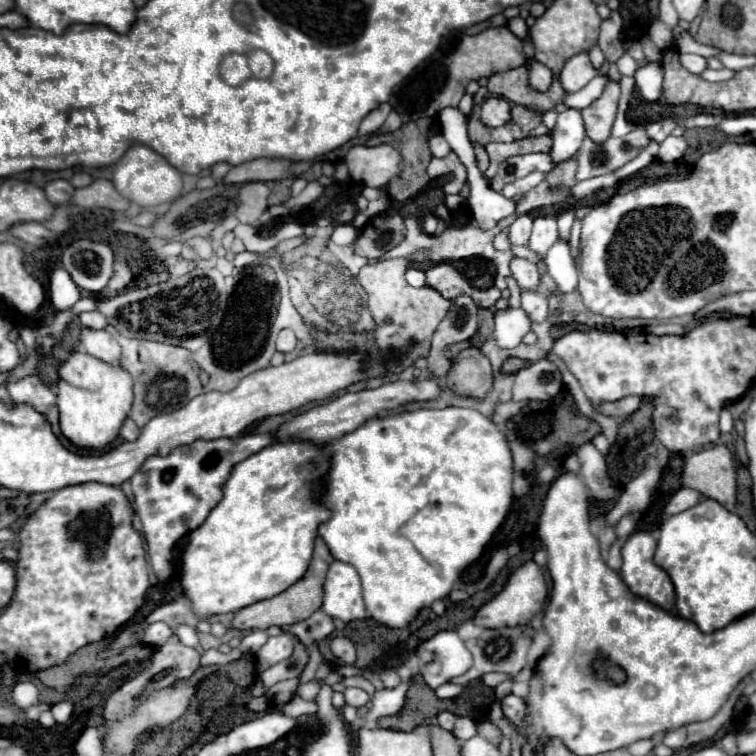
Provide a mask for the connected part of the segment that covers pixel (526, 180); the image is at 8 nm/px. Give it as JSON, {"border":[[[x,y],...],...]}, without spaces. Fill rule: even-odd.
{"border":[[[534,171],[534,173],[526,175],[526,177],[518,179],[518,181],[508,183],[508,185],[502,189],[502,195],[504,195],[504,197],[508,197],[508,199],[512,199],[514,195],[524,195],[524,193],[528,193],[530,189],[534,189],[538,183],[542,183],[542,181],[544,181],[544,177],[546,177],[544,173]]]}

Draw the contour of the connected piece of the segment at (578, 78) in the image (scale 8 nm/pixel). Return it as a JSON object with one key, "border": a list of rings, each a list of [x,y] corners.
{"border":[[[578,53],[566,61],[560,73],[560,85],[562,89],[566,89],[566,93],[580,91],[594,75],[596,75],[596,69],[592,67],[588,53]]]}

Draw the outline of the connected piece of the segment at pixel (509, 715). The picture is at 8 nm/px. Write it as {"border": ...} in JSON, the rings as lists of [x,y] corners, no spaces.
{"border":[[[508,695],[500,701],[500,705],[502,705],[502,711],[504,711],[504,717],[508,721],[512,721],[516,725],[516,729],[522,729],[522,719],[524,719],[524,713],[526,713],[526,701],[522,697]]]}

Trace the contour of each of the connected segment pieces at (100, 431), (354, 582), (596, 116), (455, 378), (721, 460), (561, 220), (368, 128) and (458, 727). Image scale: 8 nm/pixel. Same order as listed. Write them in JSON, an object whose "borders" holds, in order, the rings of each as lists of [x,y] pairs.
{"borders":[[[[74,351],[60,367],[58,381],[58,409],[60,429],[72,445],[80,449],[106,449],[120,435],[122,421],[130,415],[132,407],[132,379],[118,367],[108,365],[92,355]]],[[[334,561],[330,565],[324,581],[322,611],[342,621],[354,621],[366,617],[360,577],[352,565],[346,565],[342,561]]],[[[610,81],[602,93],[600,99],[596,99],[590,107],[582,109],[586,135],[592,141],[606,141],[612,133],[612,125],[616,119],[616,107],[620,99],[620,87],[618,83]]],[[[474,347],[462,351],[454,359],[454,367],[448,375],[448,385],[458,395],[470,395],[482,399],[492,385],[492,369],[486,357]]],[[[718,445],[690,455],[682,471],[682,485],[700,491],[704,497],[714,499],[720,505],[724,505],[728,511],[732,511],[736,505],[736,465],[730,451],[724,445]]],[[[566,209],[564,213],[558,215],[558,229],[560,229],[560,235],[562,237],[568,237],[570,235],[572,221],[574,221],[574,209]]],[[[382,103],[378,109],[370,111],[370,113],[364,117],[364,121],[360,123],[358,135],[372,135],[372,133],[376,133],[376,131],[384,125],[386,117],[390,115],[390,111],[392,111],[392,105],[390,105],[390,103]]],[[[458,717],[452,733],[454,733],[460,741],[468,741],[470,737],[474,737],[474,735],[478,733],[478,727],[476,727],[476,723],[474,723],[470,717]]]]}

